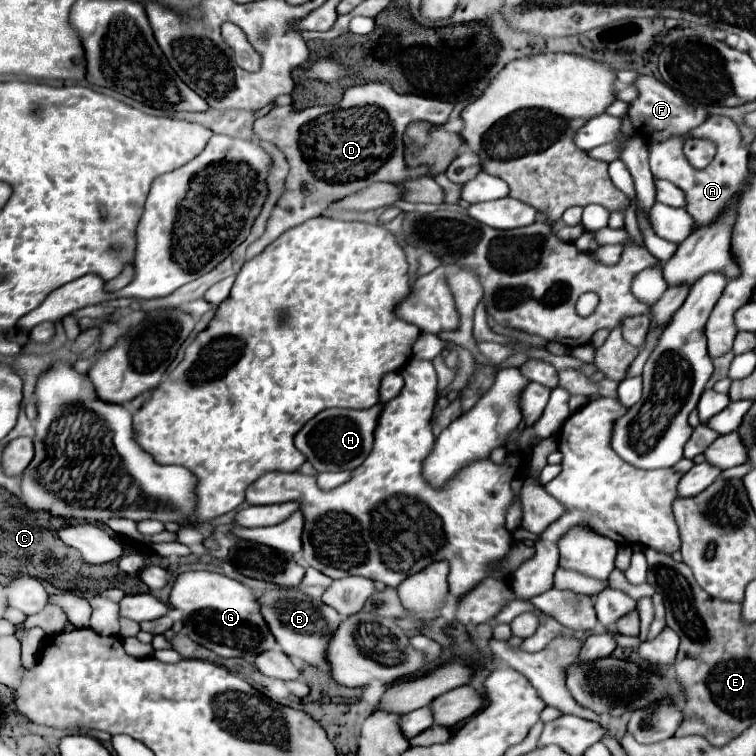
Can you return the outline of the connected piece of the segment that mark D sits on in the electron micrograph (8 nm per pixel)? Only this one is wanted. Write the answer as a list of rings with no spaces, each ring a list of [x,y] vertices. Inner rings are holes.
[[[369,82],[347,88],[341,102],[335,106],[311,106],[301,112],[291,110],[291,106],[277,106],[267,116],[255,120],[255,136],[259,140],[273,142],[279,150],[285,150],[291,170],[285,192],[277,200],[263,236],[247,248],[247,260],[261,254],[287,228],[321,216],[323,208],[327,208],[331,200],[359,192],[375,182],[399,182],[403,178],[427,174],[427,168],[411,170],[405,166],[401,140],[403,130],[407,124],[417,120],[445,124],[451,108],[453,106],[449,102],[437,102],[437,98],[397,94],[387,84]]]

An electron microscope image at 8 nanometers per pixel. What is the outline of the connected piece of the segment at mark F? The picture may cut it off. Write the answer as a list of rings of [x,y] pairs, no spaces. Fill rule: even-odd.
[[[637,76],[633,86],[637,88],[639,96],[631,102],[629,118],[631,118],[637,134],[643,136],[647,142],[665,140],[671,134],[687,134],[691,128],[699,126],[707,118],[707,112],[703,110],[703,106],[689,104],[681,94],[673,92],[667,84],[655,80],[653,76]],[[663,132],[667,132],[667,134],[663,134]]]

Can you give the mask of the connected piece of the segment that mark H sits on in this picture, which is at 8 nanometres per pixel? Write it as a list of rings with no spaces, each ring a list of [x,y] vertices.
[[[375,404],[369,410],[347,410],[347,408],[329,408],[311,418],[295,436],[295,446],[305,454],[317,474],[323,472],[341,472],[355,470],[365,456],[371,452],[373,432],[381,416],[383,404]]]

